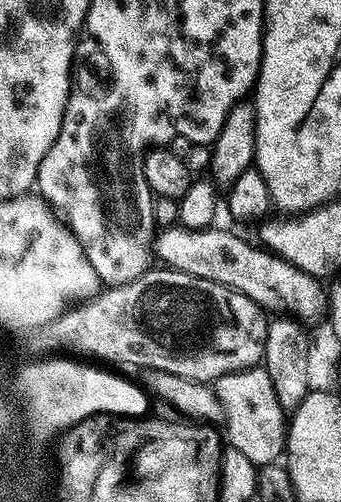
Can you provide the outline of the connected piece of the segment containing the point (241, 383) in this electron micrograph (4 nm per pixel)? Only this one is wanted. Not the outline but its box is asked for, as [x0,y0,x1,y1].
[212,366,288,466]

